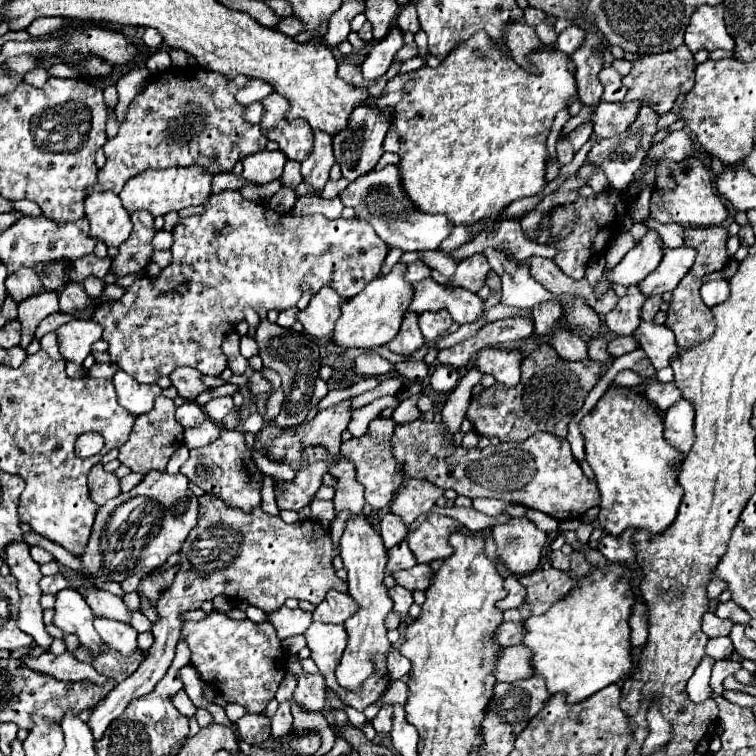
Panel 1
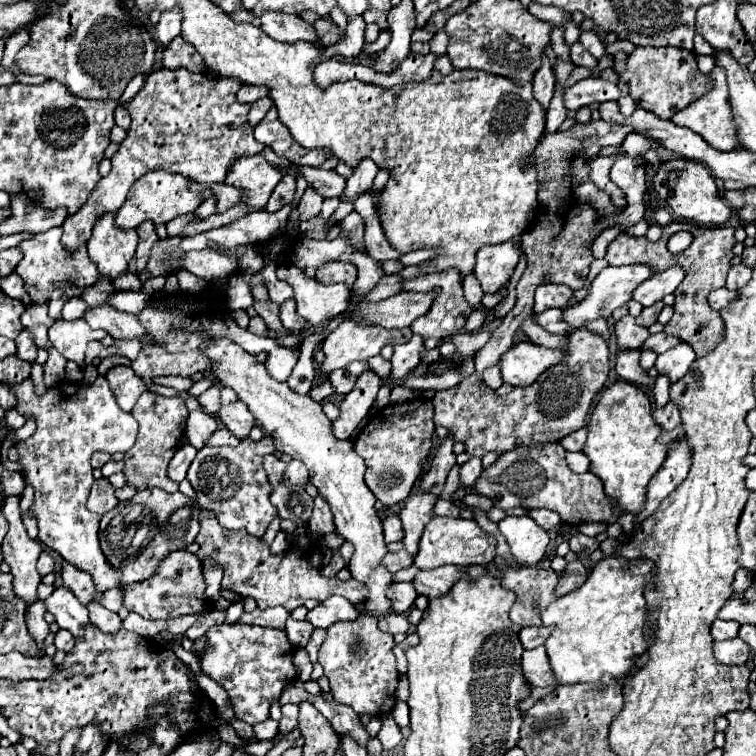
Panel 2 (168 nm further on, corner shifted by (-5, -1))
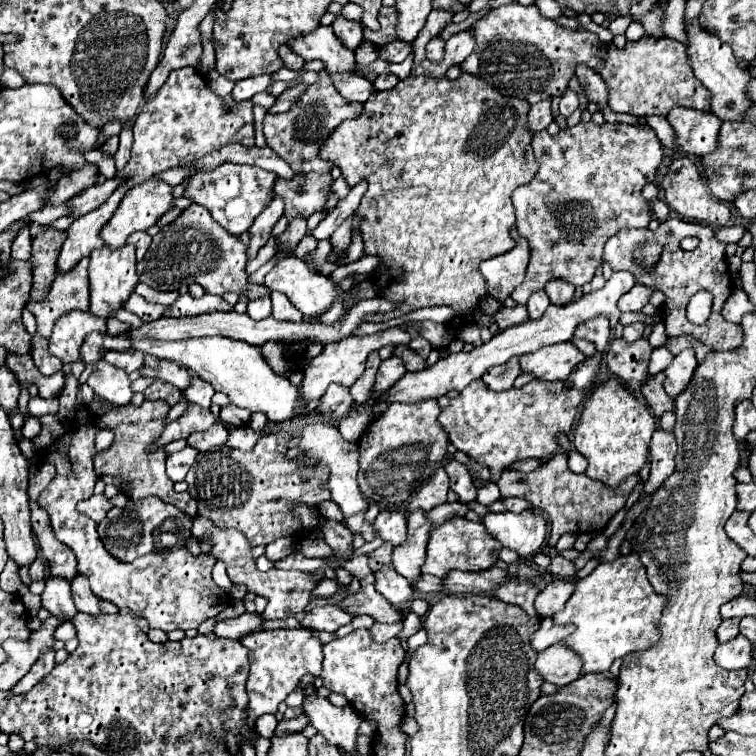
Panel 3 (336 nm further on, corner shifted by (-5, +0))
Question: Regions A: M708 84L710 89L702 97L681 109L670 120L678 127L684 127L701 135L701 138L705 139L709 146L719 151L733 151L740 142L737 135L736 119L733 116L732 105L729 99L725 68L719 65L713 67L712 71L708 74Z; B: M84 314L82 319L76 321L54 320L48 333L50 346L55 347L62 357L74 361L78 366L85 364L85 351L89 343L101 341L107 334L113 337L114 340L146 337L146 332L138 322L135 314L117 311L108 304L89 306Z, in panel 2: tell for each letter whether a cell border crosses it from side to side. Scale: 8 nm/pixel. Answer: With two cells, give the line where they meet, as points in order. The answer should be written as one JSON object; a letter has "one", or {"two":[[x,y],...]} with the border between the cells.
{"A":"one","B":{"two":[[82,320],[92,328],[100,328],[107,333]]}}

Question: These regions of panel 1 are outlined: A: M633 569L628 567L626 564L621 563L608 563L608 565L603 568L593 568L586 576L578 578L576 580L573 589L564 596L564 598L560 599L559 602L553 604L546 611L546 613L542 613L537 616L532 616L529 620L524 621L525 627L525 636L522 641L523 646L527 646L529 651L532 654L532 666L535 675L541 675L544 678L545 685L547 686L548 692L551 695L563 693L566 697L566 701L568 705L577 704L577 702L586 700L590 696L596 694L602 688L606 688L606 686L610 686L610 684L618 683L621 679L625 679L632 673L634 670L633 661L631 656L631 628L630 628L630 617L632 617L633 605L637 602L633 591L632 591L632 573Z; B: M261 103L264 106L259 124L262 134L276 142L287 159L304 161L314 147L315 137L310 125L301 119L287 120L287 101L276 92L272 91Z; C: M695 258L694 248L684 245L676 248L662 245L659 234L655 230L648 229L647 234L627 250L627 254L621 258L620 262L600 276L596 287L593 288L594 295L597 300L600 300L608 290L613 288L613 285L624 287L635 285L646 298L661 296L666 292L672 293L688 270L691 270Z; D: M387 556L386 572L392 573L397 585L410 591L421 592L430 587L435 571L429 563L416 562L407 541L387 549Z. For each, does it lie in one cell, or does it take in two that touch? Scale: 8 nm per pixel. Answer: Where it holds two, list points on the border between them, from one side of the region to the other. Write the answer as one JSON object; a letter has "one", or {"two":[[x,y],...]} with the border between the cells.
{"A":"one","B":"one","C":{"two":[[662,245],[662,256],[657,266],[635,285]]},"D":{"two":[[416,562],[409,568],[399,569],[392,573]]}}

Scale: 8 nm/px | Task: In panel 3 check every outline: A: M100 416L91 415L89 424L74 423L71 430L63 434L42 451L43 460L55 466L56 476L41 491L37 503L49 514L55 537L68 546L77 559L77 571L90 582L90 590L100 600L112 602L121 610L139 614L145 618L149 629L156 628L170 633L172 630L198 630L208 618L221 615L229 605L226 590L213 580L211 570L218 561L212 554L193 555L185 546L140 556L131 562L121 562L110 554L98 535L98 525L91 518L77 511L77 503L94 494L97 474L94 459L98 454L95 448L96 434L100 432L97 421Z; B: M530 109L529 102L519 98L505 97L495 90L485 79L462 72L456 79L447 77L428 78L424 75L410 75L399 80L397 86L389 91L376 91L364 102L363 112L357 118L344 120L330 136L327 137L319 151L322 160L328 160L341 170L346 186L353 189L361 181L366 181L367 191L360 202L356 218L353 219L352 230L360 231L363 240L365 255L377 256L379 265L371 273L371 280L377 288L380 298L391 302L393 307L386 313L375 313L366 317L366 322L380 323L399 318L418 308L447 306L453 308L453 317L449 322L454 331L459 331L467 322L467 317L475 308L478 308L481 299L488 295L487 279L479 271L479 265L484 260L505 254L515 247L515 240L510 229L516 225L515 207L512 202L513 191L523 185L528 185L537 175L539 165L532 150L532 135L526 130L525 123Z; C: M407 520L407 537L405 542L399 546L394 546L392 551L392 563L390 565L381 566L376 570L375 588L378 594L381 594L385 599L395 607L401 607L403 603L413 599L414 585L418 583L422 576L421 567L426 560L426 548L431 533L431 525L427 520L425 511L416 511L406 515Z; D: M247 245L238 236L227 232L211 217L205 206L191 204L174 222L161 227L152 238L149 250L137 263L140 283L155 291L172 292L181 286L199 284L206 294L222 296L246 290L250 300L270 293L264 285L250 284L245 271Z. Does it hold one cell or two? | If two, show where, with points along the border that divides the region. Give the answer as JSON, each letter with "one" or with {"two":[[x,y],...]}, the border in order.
{"A":"one","B":"one","C":{"two":[[391,563],[393,568],[413,587]]},"D":"one"}

